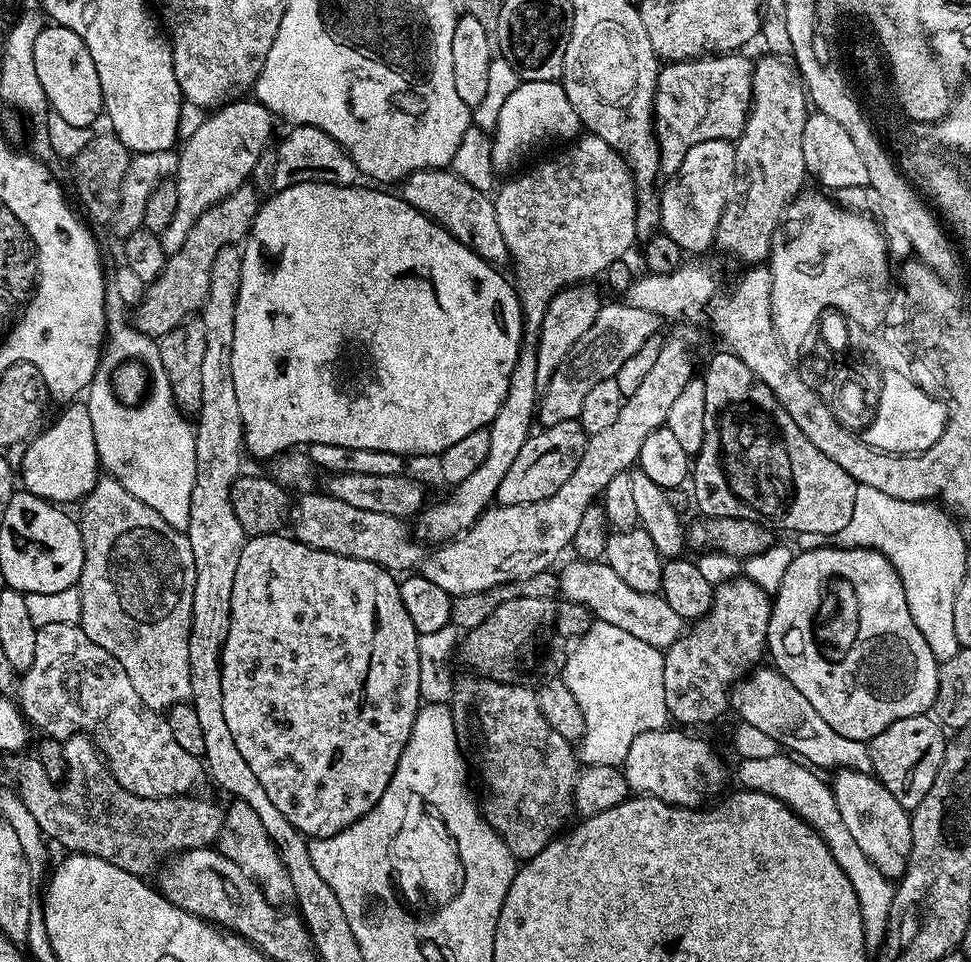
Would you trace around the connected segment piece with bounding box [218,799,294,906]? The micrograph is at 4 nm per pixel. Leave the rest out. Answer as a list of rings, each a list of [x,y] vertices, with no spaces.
[[[233,799],[232,805],[227,805],[224,818],[224,828],[220,832],[218,841],[218,851],[226,858],[230,858],[241,868],[241,870],[251,876],[259,884],[266,894],[266,898],[271,904],[284,906],[287,900],[293,899],[294,893],[292,883],[286,874],[286,866],[274,846],[274,842],[266,834],[258,814],[246,806],[246,802]]]

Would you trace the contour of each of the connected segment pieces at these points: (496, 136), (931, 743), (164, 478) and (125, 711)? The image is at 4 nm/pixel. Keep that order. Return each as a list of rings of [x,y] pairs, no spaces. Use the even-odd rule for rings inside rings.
[[[525,80],[506,98],[502,114],[498,114],[498,126],[491,133],[492,158],[495,171],[502,174],[512,168],[535,144],[543,140],[571,141],[579,137],[582,125],[570,98],[566,98],[563,83],[554,80]]]
[[[931,715],[898,718],[882,734],[867,741],[870,750],[871,773],[876,779],[898,798],[898,802],[906,809],[917,808],[930,794],[930,786],[934,786],[934,778],[938,778],[938,770],[942,766],[946,747],[946,732]]]
[[[113,283],[104,290],[108,323],[100,365],[96,377],[86,389],[86,403],[93,426],[97,458],[105,473],[111,474],[138,502],[150,506],[170,526],[184,530],[190,522],[190,490],[194,490],[193,421],[172,399],[166,366],[162,366],[159,343],[142,334],[132,323],[130,306],[122,300],[121,291]],[[128,360],[137,360],[148,369],[150,387],[138,404],[123,404],[112,388],[116,367]]]
[[[51,624],[39,629],[34,646],[34,662],[23,669],[20,680],[18,706],[33,729],[41,728],[44,736],[52,736],[58,741],[66,741],[77,734],[92,737],[96,751],[104,758],[108,769],[125,792],[135,796],[145,796],[151,800],[163,800],[173,796],[186,796],[206,772],[197,757],[186,754],[174,734],[170,734],[167,719],[155,712],[134,690],[130,674],[122,670],[118,658],[114,658],[102,646],[90,642],[86,634],[75,624]]]

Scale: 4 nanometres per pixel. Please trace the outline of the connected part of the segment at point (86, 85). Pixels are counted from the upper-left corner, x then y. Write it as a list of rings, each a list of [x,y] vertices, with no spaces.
[[[46,26],[34,43],[34,67],[42,84],[51,111],[66,118],[72,128],[87,130],[104,111],[102,82],[98,82],[98,70],[94,70],[94,58],[86,50],[86,42],[74,34],[74,30],[59,26]]]

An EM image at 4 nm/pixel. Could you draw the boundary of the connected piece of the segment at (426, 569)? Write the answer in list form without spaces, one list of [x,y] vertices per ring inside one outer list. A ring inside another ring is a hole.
[[[669,335],[653,369],[645,375],[634,394],[625,399],[617,421],[609,429],[585,439],[582,458],[565,485],[550,494],[550,498],[542,498],[542,502],[489,506],[463,534],[433,547],[436,549],[421,560],[419,575],[430,578],[430,582],[442,586],[442,590],[455,598],[549,571],[564,548],[566,552],[571,545],[583,514],[599,499],[607,483],[616,474],[631,469],[638,461],[646,438],[667,423],[675,399],[694,375],[689,338]]]

